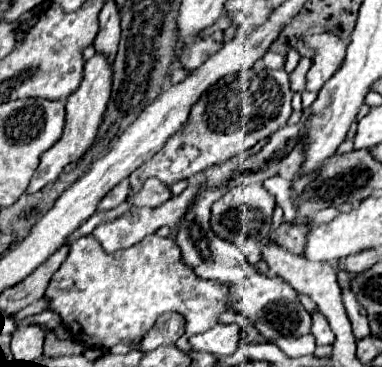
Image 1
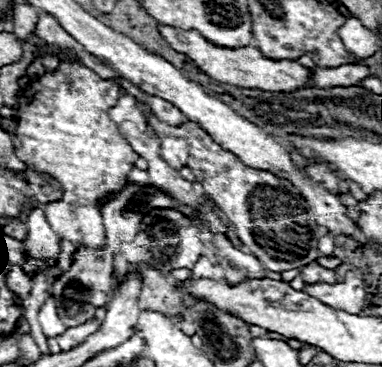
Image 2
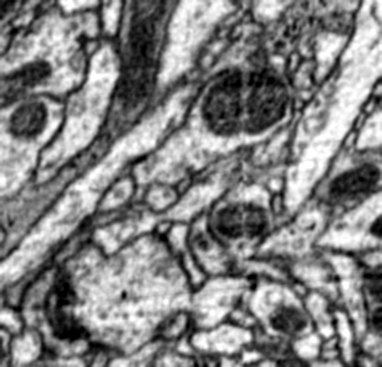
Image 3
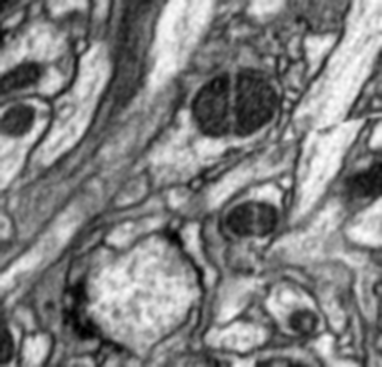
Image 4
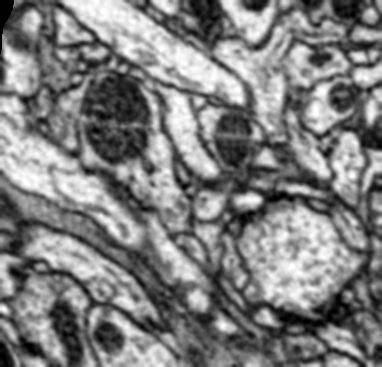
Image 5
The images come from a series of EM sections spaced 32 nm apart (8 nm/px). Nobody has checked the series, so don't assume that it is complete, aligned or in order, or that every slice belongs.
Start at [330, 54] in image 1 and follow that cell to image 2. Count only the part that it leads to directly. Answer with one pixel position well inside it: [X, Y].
[350, 296]

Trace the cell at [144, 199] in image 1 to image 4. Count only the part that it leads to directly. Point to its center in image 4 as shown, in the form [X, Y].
[179, 197]

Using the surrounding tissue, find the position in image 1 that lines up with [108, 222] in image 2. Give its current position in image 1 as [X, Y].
[215, 272]

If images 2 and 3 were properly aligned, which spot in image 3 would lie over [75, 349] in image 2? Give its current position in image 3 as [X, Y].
[334, 326]

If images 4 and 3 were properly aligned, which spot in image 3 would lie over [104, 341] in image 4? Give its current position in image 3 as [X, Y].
[92, 343]

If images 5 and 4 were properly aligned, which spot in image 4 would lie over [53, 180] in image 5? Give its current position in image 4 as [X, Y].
[168, 48]

